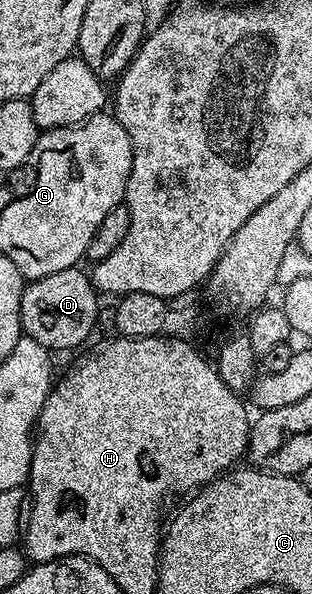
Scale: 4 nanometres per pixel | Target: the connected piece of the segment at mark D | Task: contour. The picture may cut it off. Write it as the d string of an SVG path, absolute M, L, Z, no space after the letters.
M72 268L53 272L53 276L36 278L28 281L23 288L21 296L21 312L19 313L19 325L22 333L28 338L37 340L45 349L58 352L58 350L71 350L74 346L79 346L87 337L92 336L96 329L98 312L101 307L101 298L86 273L82 274L82 269Z

